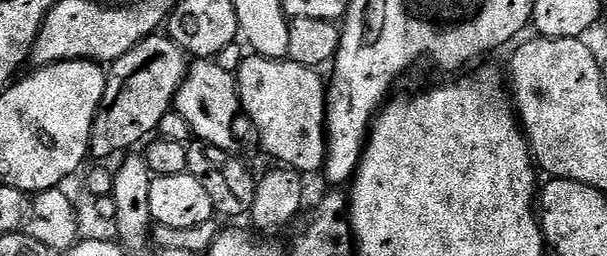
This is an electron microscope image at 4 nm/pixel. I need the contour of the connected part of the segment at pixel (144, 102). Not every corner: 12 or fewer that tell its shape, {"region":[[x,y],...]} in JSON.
{"region":[[153,34],[113,63],[91,132],[98,162],[173,109],[190,62]]}

